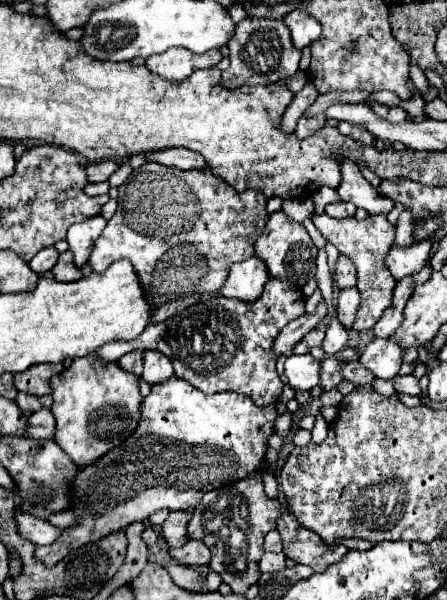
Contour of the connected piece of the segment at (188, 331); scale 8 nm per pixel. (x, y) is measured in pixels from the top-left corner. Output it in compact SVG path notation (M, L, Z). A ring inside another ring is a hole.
M270 278L268 284L264 286L262 296L256 302L240 302L240 300L230 300L224 296L208 296L202 298L198 304L186 308L184 312L172 316L170 320L164 320L160 324L148 324L146 330L134 338L134 340L114 340L114 342L106 342L100 348L94 350L96 358L100 362L116 362L120 360L124 354L134 352L134 350L156 350L166 354L170 360L180 360L180 378L190 382L192 386L196 386L198 390L202 390L204 394L214 394L214 392L224 392L224 390L234 390L240 394L250 396L256 404L272 404L276 402L278 394L282 392L282 382L276 374L276 360L274 354L270 354L274 336L278 336L278 332L290 322L296 320L304 314L304 294L298 286L286 282L286 280L278 280L278 278Z

